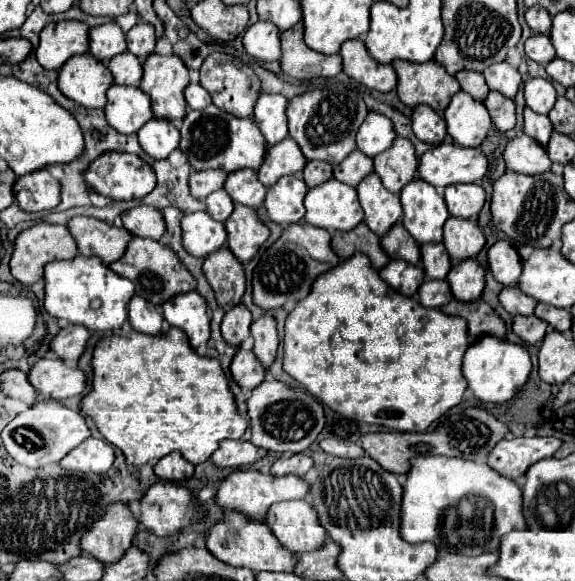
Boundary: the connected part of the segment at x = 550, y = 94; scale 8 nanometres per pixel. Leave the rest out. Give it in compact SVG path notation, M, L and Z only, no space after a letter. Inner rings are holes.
M530 79L524 83L526 107L536 113L550 113L556 101L556 91L548 79Z

